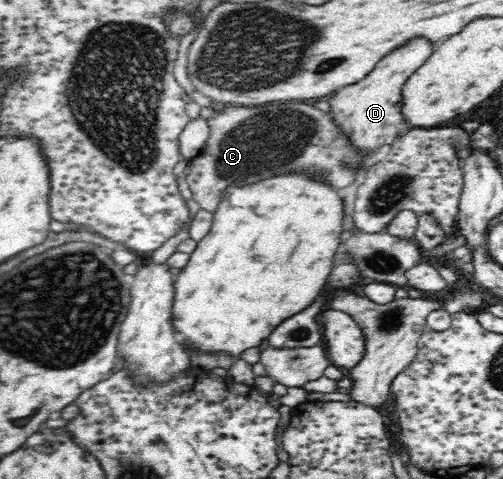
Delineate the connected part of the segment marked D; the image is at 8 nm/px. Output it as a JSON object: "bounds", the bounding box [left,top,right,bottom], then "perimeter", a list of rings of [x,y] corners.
{"bounds":[329,37,435,153],"perimeter":[[[411,37],[409,43],[403,43],[395,51],[384,55],[365,79],[342,87],[329,97],[332,106],[329,113],[347,132],[347,137],[351,138],[355,146],[372,153],[385,143],[393,143],[399,135],[413,128],[404,118],[402,89],[410,75],[431,57],[434,47],[435,44],[427,37]]]}

